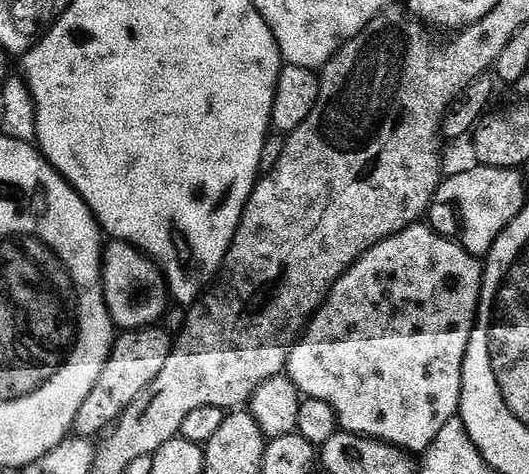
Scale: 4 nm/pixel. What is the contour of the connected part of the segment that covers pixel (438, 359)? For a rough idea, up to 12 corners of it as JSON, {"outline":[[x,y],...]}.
{"outline":[[413,223],[286,362],[341,430],[425,453],[462,405],[484,267]]}

